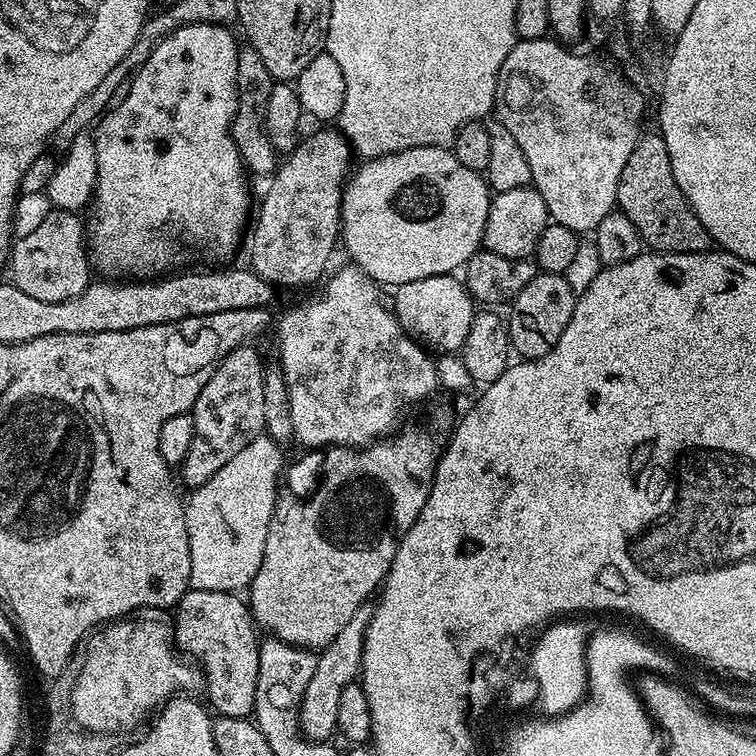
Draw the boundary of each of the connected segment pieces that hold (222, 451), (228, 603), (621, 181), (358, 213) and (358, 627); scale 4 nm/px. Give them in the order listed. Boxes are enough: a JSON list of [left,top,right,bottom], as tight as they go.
[[178,343,266,490],[174,588,260,717],[616,134,713,252],[340,146,492,286],[300,603,372,742]]

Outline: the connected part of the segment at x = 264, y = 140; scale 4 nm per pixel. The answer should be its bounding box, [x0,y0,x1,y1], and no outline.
[232,46,278,178]

